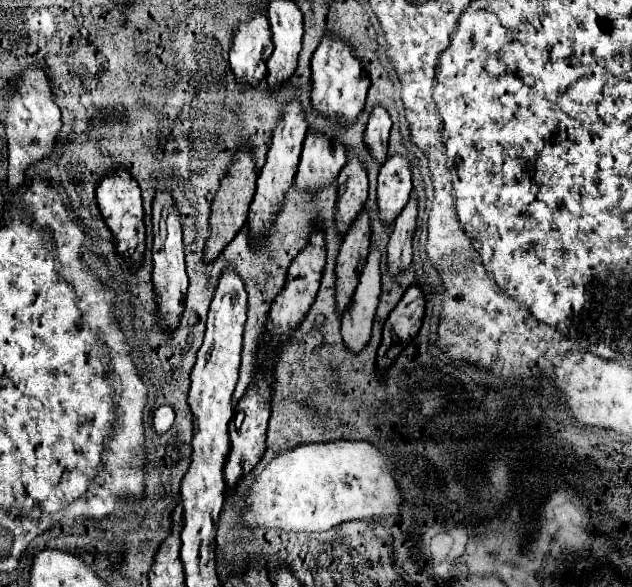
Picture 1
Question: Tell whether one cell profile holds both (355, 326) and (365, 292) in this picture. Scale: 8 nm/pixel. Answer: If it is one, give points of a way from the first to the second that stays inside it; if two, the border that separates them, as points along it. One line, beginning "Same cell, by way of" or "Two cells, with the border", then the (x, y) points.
Same cell, by way of (359, 309)

